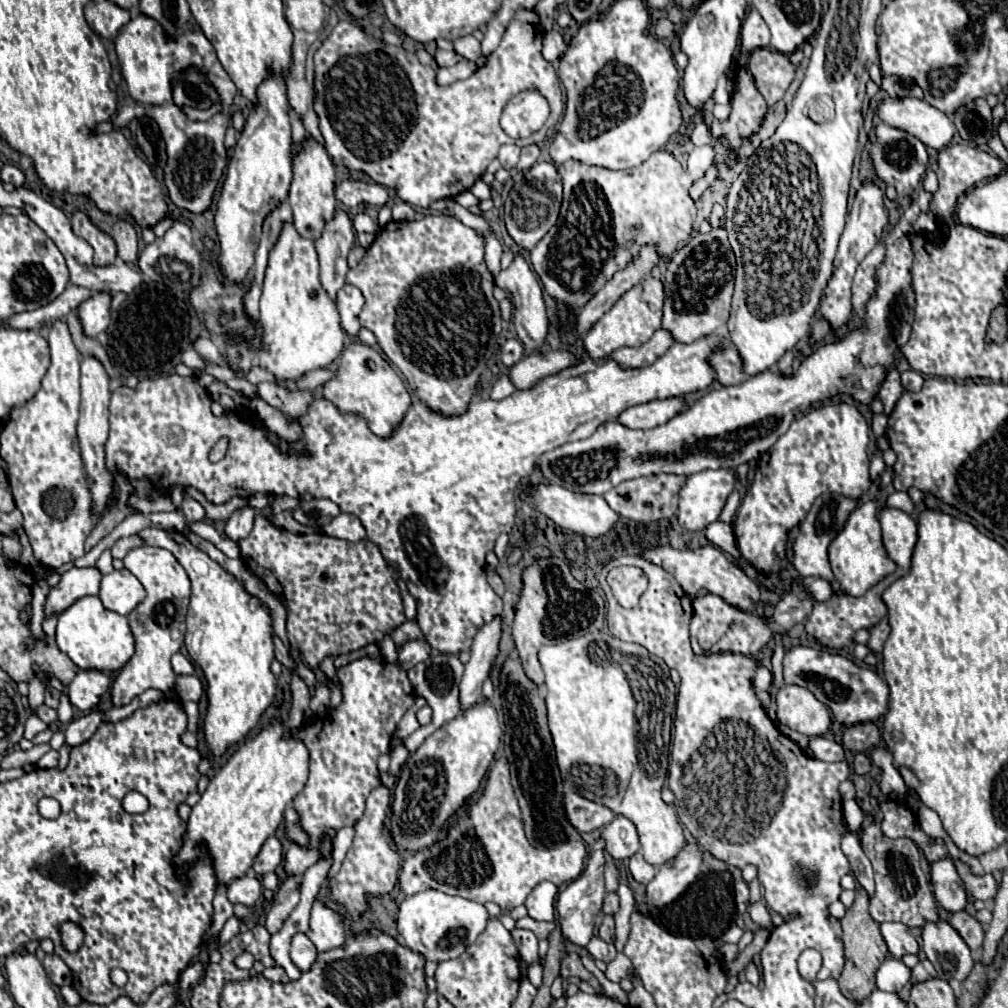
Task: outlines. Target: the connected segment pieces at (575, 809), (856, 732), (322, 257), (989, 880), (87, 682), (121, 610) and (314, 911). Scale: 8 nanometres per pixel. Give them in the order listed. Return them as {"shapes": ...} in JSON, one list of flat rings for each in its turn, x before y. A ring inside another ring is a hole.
{"shapes":[[[575,792,565,794,565,814,579,832,593,832,601,826,607,826,607,822,615,818,607,806,599,806]],[[873,722,849,726,843,734,843,746,853,752,869,752,871,748,875,748,879,744,879,740,881,740,881,736]],[[337,210,335,218,325,224,323,236,315,242,321,266,321,286,331,300,337,298,337,292,345,284,347,254,355,242,355,230,351,220,343,210]],[[955,860,955,864,957,864,957,870,959,870,959,874,961,874,961,878,963,878,965,886,967,886,967,892,969,892,975,900,989,902,989,900,995,898,995,894,997,894,999,888,997,888,997,882,995,882,995,878,993,878,991,874,973,876,973,874,969,874,969,872,963,870,963,862]],[[79,670,71,680,71,684,67,686,69,700,81,712,93,710,99,704,101,696,109,690,109,686,111,686,111,678,107,674,95,670,89,672]],[[113,570,101,578,99,598,107,610,127,616,145,598,145,588,129,570]],[[315,902,311,908,311,922,309,922,307,938,315,944,317,952,327,952,327,950,343,946,345,934,343,934,341,916,335,914,323,902]]]}

